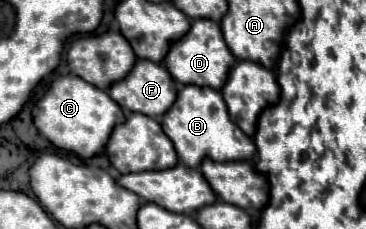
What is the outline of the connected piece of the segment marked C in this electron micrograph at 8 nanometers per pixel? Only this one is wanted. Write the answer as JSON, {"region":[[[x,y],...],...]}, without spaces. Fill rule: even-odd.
{"region":[[[73,74],[59,76],[51,84],[47,94],[33,106],[33,124],[37,126],[37,130],[57,148],[75,152],[85,160],[99,154],[105,148],[113,128],[123,122],[125,112],[107,92]]]}

